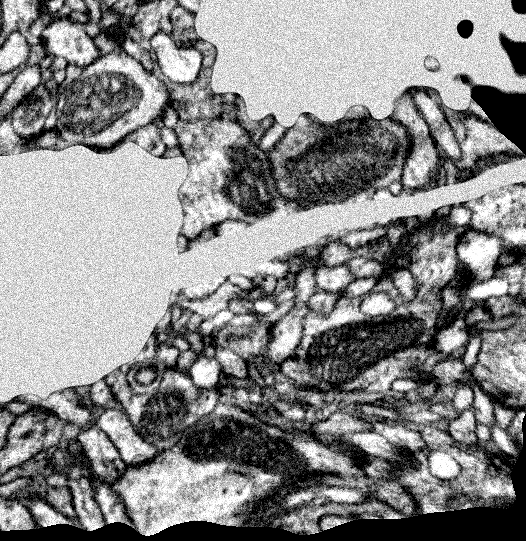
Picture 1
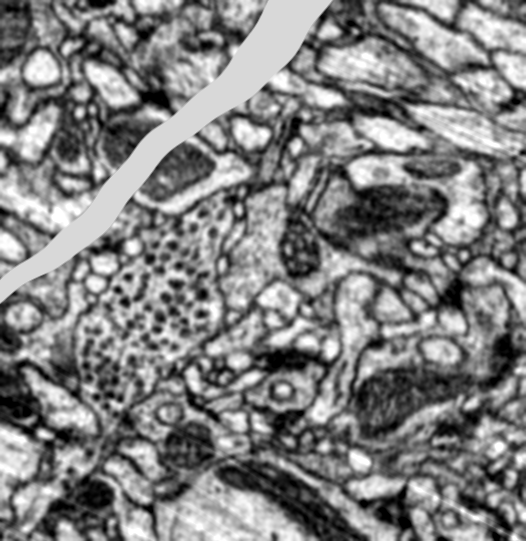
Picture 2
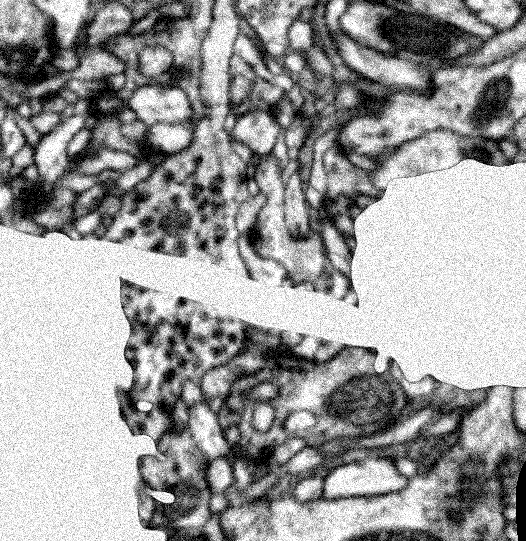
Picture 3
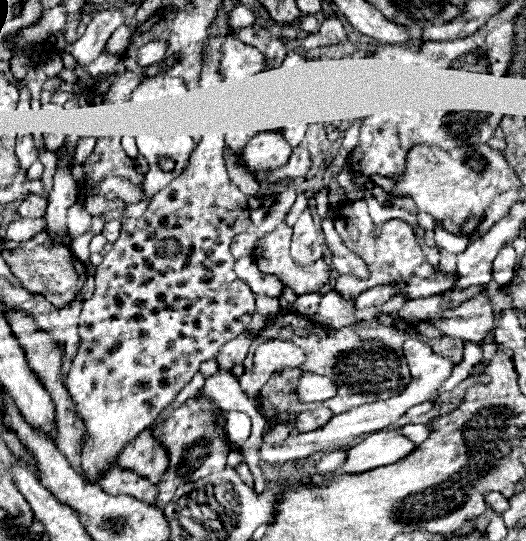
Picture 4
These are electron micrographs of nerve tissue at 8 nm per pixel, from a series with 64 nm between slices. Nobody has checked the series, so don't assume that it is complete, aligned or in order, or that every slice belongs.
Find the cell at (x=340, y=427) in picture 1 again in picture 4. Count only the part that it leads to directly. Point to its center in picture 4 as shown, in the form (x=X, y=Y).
(x=333, y=458)

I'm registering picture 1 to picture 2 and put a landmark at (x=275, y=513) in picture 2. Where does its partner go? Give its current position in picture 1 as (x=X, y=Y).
(x=237, y=468)

